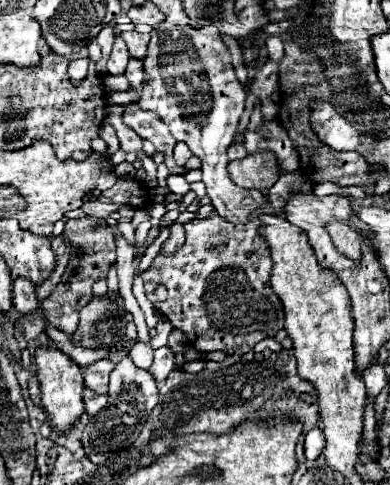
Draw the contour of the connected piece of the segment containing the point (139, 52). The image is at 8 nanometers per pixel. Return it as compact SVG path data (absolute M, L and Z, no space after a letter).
M129 30L129 32L123 32L121 38L127 42L129 54L131 54L133 58L139 58L139 60L145 58L147 44L149 44L149 34L137 34L135 30Z

